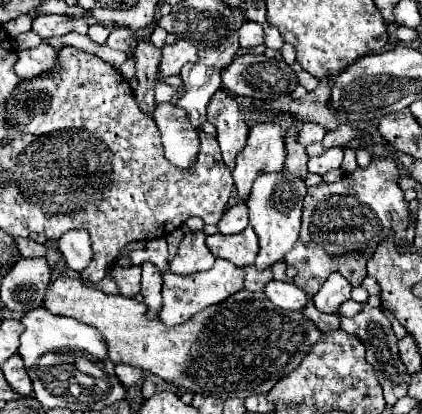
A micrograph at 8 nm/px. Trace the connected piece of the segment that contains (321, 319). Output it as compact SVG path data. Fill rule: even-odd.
M309 301L309 307L305 307L303 313L309 315L309 319L313 319L313 323L317 323L317 327L319 327L321 331L325 331L325 333L337 331L337 327L339 327L339 323L341 323L341 319L339 319L337 315L325 315L325 313L317 311L311 301Z

